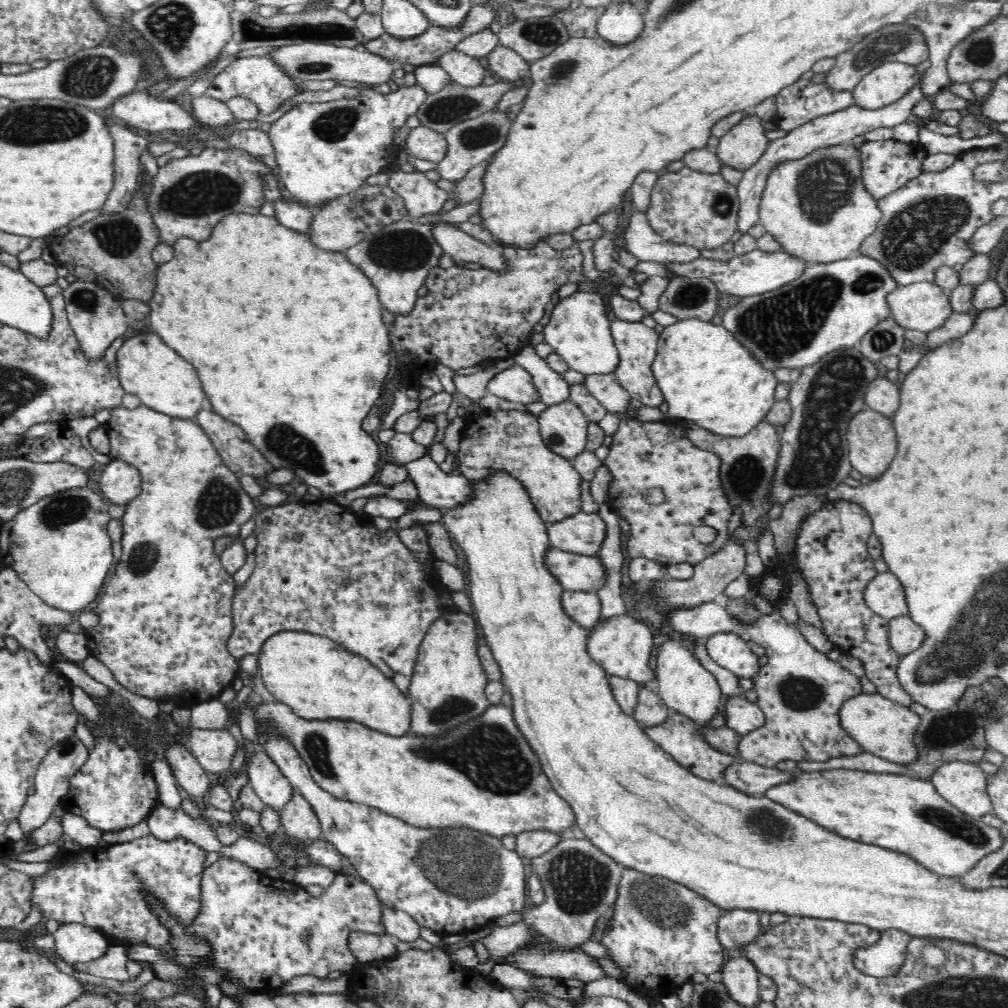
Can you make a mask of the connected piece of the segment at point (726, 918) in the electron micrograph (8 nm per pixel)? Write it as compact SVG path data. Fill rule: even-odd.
M728 910L718 918L716 936L728 954L755 942L760 934L760 916L757 911Z

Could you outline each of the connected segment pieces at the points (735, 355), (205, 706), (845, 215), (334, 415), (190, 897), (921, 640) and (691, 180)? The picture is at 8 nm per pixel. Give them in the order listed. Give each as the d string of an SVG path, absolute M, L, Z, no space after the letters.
M689 318L669 325L659 334L658 352L652 361L651 373L664 402L668 404L666 416L692 422L715 435L740 437L764 421L766 412L770 412L776 403L774 394L778 378L775 372L767 371L762 366L722 325L713 324L710 320Z
M212 700L208 702L200 702L195 704L192 702L190 707L190 725L192 728L221 728L228 730L228 722L230 722L232 713L228 711L226 703L220 700Z
M851 143L819 148L802 158L781 162L769 172L759 201L758 222L782 245L786 254L808 264L824 264L858 254L866 236L871 238L878 220L882 220L882 211L878 210L878 201L866 191L864 183L859 182L862 163L856 148Z
M230 212L222 216L210 230L210 240L196 242L193 237L182 236L172 244L174 256L171 260L158 264L154 274L154 292L151 293L150 312L147 322L151 330L180 357L194 366L207 397L207 406L220 416L243 428L249 441L266 457L274 471L289 468L297 474L295 483L314 486L321 492L319 499L333 500L337 494L362 488L370 482L378 481L383 466L382 449L377 439L362 429L362 420L378 403L382 395L382 385L390 375L391 347L389 333L382 319L382 309L378 291L371 280L354 266L345 253L330 252L312 243L308 233L296 232L280 224L278 219L258 213Z
M152 835L121 845L82 847L73 854L56 858L52 870L34 879L31 905L40 908L46 921L85 924L103 933L112 944L128 947L131 943L146 943L165 953L168 951L166 927L147 910L140 890L150 890L161 897L165 908L177 916L181 924L192 928L202 893L206 855L206 850L186 838L164 841Z
M909 615L896 616L894 620L888 620L888 626L890 646L900 656L906 656L906 654L908 654L911 657L914 650L918 650L918 648L925 648L925 635L927 631L924 630L924 627L922 627L920 624L916 624L916 622L914 622Z
M682 167L680 172L668 172L657 178L656 188L652 194L650 208L644 215L650 228L656 231L668 243L688 244L700 250L712 250L726 244L736 232L739 198L737 188L730 184L721 174L698 172L697 169Z

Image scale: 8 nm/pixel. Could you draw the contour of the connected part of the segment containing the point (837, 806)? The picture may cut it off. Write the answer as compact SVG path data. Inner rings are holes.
M842 768L824 772L802 771L796 782L774 784L763 793L763 796L846 839L905 853L906 856L912 857L928 868L930 872L938 873L942 877L961 880L973 870L976 862L980 862L980 858L988 857L1002 849L1005 842L1002 830L964 814L942 797L930 780L916 778L910 774L872 774L872 772L842 770Z

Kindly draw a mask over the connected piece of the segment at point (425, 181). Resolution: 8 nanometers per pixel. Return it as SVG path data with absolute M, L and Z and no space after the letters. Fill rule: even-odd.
M398 169L389 175L388 186L402 197L407 213L413 218L440 212L450 196L417 170L406 173Z

